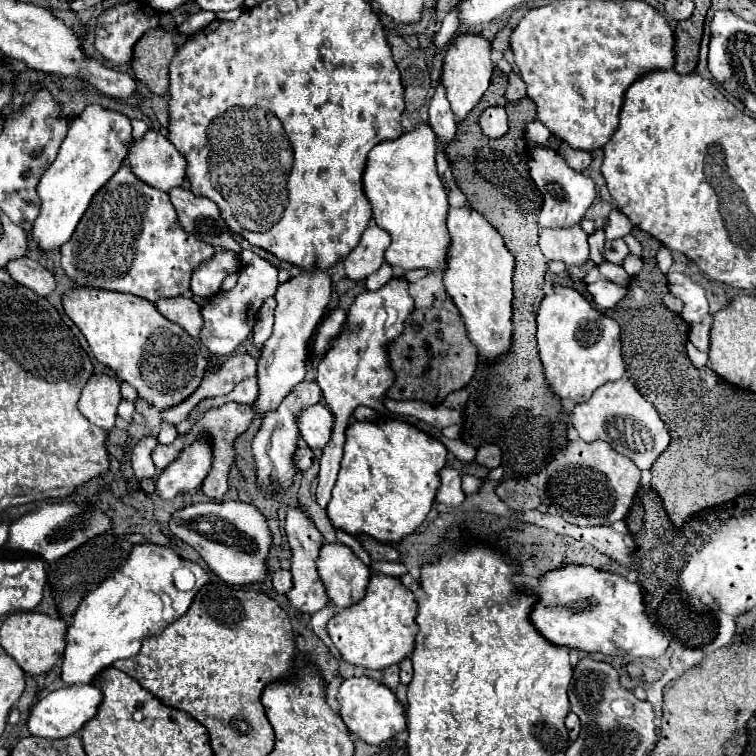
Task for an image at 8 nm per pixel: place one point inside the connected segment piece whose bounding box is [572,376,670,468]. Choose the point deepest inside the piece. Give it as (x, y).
(617, 413)

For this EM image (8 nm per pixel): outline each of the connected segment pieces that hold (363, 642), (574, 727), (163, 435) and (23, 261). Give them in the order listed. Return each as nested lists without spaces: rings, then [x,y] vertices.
[[[372,574],[366,596],[356,606],[340,610],[328,622],[328,634],[338,648],[344,662],[366,668],[384,670],[392,664],[400,664],[414,650],[418,624],[416,624],[418,604],[414,594],[400,584],[400,580],[384,574]]]
[[[568,714],[566,716],[566,728],[568,728],[568,736],[570,736],[570,740],[574,742],[576,738],[578,738],[578,732],[580,732],[580,720],[578,720],[578,716],[576,714]]]
[[[164,424],[164,426],[160,428],[160,434],[158,434],[158,444],[170,446],[170,444],[176,440],[176,436],[178,436],[176,428],[174,428],[172,424]]]
[[[20,258],[20,260],[12,260],[6,270],[10,272],[10,276],[30,288],[32,292],[36,292],[42,298],[48,298],[54,290],[56,290],[56,278],[52,276],[50,270],[46,270],[44,266],[40,266],[38,262],[30,260],[30,258]]]

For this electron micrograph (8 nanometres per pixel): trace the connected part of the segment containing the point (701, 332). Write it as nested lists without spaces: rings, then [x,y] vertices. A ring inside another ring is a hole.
[[[696,324],[696,326],[690,328],[690,342],[692,342],[700,352],[708,352],[708,348],[710,348],[708,332],[710,332],[710,326],[706,326],[706,324]]]

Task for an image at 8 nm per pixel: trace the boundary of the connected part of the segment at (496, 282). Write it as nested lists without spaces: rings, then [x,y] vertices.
[[[466,204],[450,208],[446,228],[452,238],[450,258],[444,268],[446,292],[462,314],[470,340],[484,360],[494,360],[508,352],[512,338],[512,272],[514,258],[504,246],[498,230]]]

